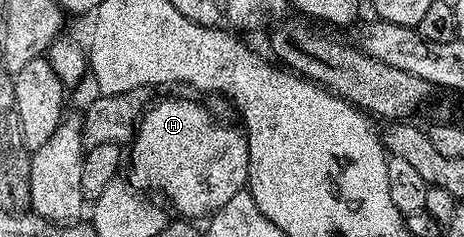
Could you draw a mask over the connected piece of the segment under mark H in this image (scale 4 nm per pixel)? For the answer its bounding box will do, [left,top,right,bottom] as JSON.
[128,99,250,221]

